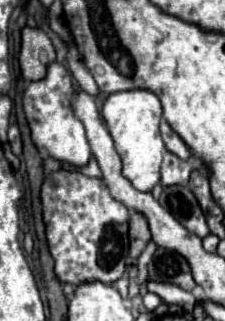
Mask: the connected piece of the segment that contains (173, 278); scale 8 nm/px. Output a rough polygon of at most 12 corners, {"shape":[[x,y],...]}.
{"shape":[[161,247],[149,263],[149,279],[195,287],[189,263]]}

